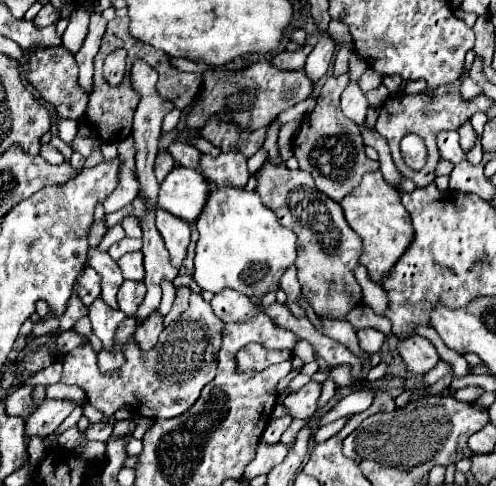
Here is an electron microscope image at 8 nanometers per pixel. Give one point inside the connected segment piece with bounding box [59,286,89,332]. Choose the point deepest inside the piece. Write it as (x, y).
(75, 309)

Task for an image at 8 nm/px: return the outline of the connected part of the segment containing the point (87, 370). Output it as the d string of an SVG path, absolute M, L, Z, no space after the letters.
M191 292L189 308L181 314L179 320L161 332L157 348L153 348L145 356L137 350L135 340L131 340L125 346L125 366L111 374L99 372L97 354L93 352L91 344L85 342L85 346L69 352L63 364L61 382L81 386L87 394L89 404L107 416L111 416L121 406L133 406L141 416L149 418L175 418L183 414L199 398L201 386L205 386L205 382L211 382L211 378L215 376L215 354L221 346L223 322L213 314L211 304L205 302L197 292Z

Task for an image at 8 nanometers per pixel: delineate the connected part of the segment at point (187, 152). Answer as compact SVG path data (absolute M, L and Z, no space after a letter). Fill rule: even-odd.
M173 142L167 152L173 156L173 160L181 166L187 166L187 168L195 168L197 170L197 158L199 158L199 150L191 144L185 144L185 142Z

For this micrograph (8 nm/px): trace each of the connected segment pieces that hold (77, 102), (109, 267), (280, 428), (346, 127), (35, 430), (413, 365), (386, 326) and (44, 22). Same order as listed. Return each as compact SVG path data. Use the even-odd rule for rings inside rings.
M41 48L41 50L31 50L29 52L29 82L41 92L41 96L51 102L61 118L71 118L79 120L85 112L87 98L89 94L79 86L77 82L77 64L75 58L69 50L65 48Z
M91 248L89 250L89 266L91 268L95 268L99 274L101 274L101 298L103 298L103 302L109 306L109 308L113 308L113 310L117 310L119 306L117 306L117 290L119 290L119 286L121 286L121 282L123 282L123 274L121 274L121 270L119 270L119 266L117 266L117 262L107 254L107 252L99 252L97 248Z
M290 415L269 420L262 434L262 439L268 444L276 444L280 441L281 435L290 426L293 418Z
M347 74L339 78L331 76L325 80L317 96L315 110L303 120L303 126L299 128L293 140L293 152L295 158L299 160L299 168L309 170L315 180L315 186L335 202L341 202L349 192L353 192L361 184L363 174L379 170L379 162L369 160L365 156L365 142L359 126L341 114L339 98L347 82L349 82Z
M47 398L41 404L41 408L37 408L27 418L25 432L29 436L49 436L73 412L75 406L77 404L73 400L51 400L51 398Z
M415 334L415 336L407 338L407 340L401 340L399 342L399 354L405 360L407 368L413 374L419 374L419 376L427 374L439 362L439 354L437 354L435 346L427 338L423 338L419 334Z
M357 306L357 310L349 312L349 322L361 330L361 328L375 328L381 330L385 336L391 336L391 322L381 322L379 316L373 314L373 310L369 306Z
M45 4L45 6L39 10L39 14L35 16L35 26L39 26L39 28L51 26L51 24L57 24L57 20L59 20L59 12L55 12L51 4Z

